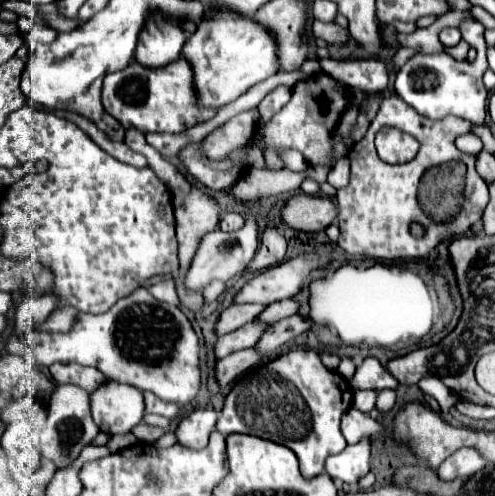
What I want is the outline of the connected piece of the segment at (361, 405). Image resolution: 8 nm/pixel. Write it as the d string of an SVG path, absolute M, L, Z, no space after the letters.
M354 391L354 401L352 405L362 411L362 413L370 413L376 405L376 391Z

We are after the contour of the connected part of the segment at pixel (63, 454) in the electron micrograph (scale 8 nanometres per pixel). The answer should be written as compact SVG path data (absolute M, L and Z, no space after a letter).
M58 385L50 397L48 421L42 431L42 441L40 441L42 457L54 461L58 469L66 467L76 459L76 455L80 455L82 447L86 447L98 435L98 431L100 429L92 423L90 417L90 393L76 385Z

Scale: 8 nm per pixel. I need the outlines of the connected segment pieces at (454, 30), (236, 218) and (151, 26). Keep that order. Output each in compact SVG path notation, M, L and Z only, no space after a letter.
M444 27L444 29L440 29L438 37L440 37L440 41L442 41L444 47L454 47L462 39L458 27Z
M226 213L224 219L220 221L222 231L236 231L242 227L242 215L240 213Z
M148 19L136 47L136 61L148 69L160 69L182 57L184 31L168 19Z

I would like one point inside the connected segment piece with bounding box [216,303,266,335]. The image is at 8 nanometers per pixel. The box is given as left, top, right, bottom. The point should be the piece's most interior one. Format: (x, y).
(235, 316)

